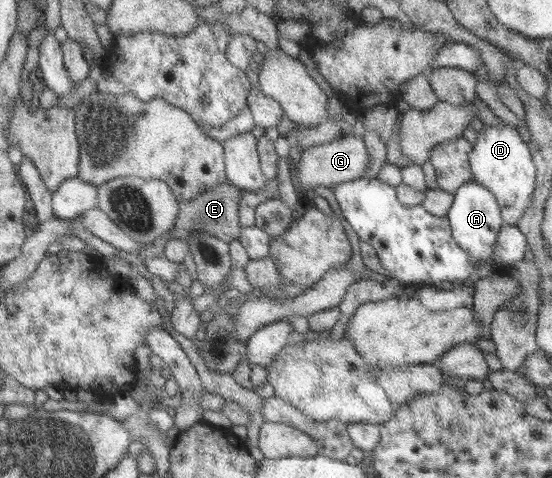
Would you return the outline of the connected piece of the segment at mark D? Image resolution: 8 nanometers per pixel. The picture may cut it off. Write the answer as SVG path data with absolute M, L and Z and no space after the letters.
M509 124L480 126L477 141L468 158L474 181L491 190L497 197L501 205L501 220L505 224L516 226L525 209L531 205L532 193L536 187L536 166L528 143L523 141L517 129Z

